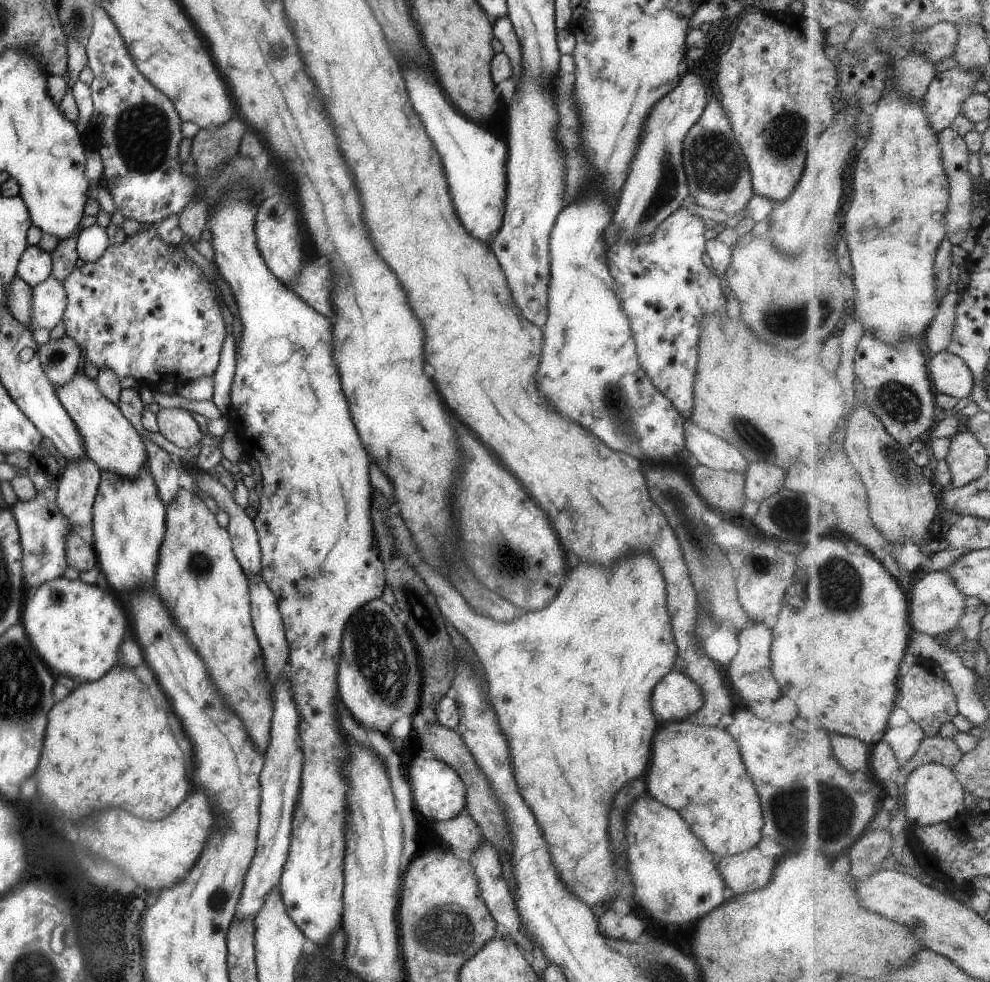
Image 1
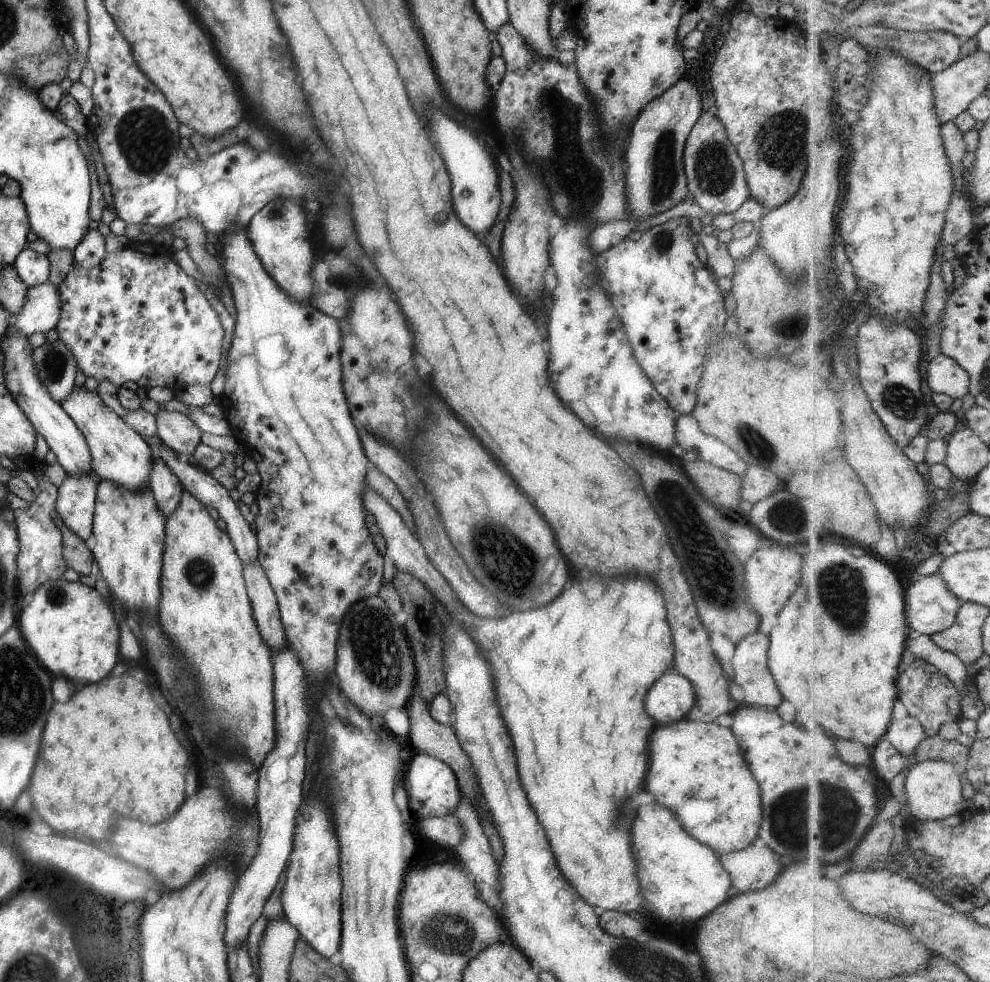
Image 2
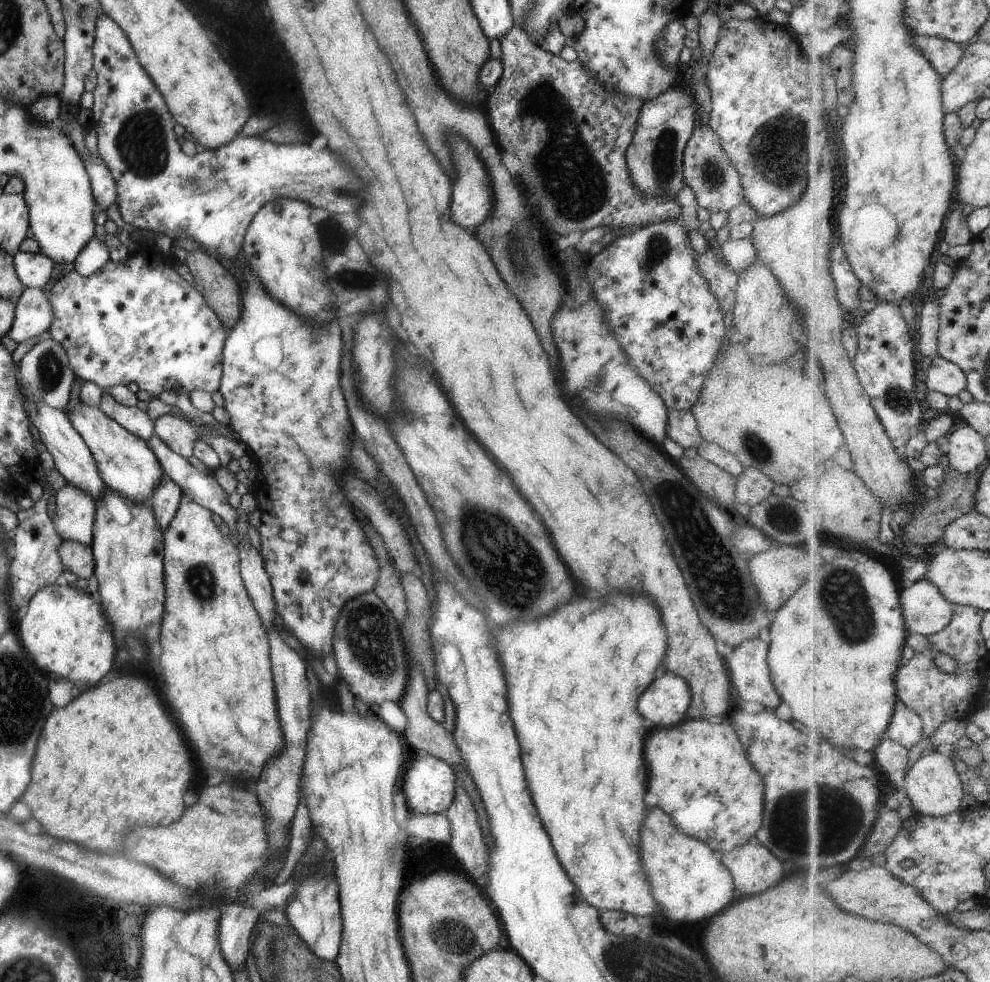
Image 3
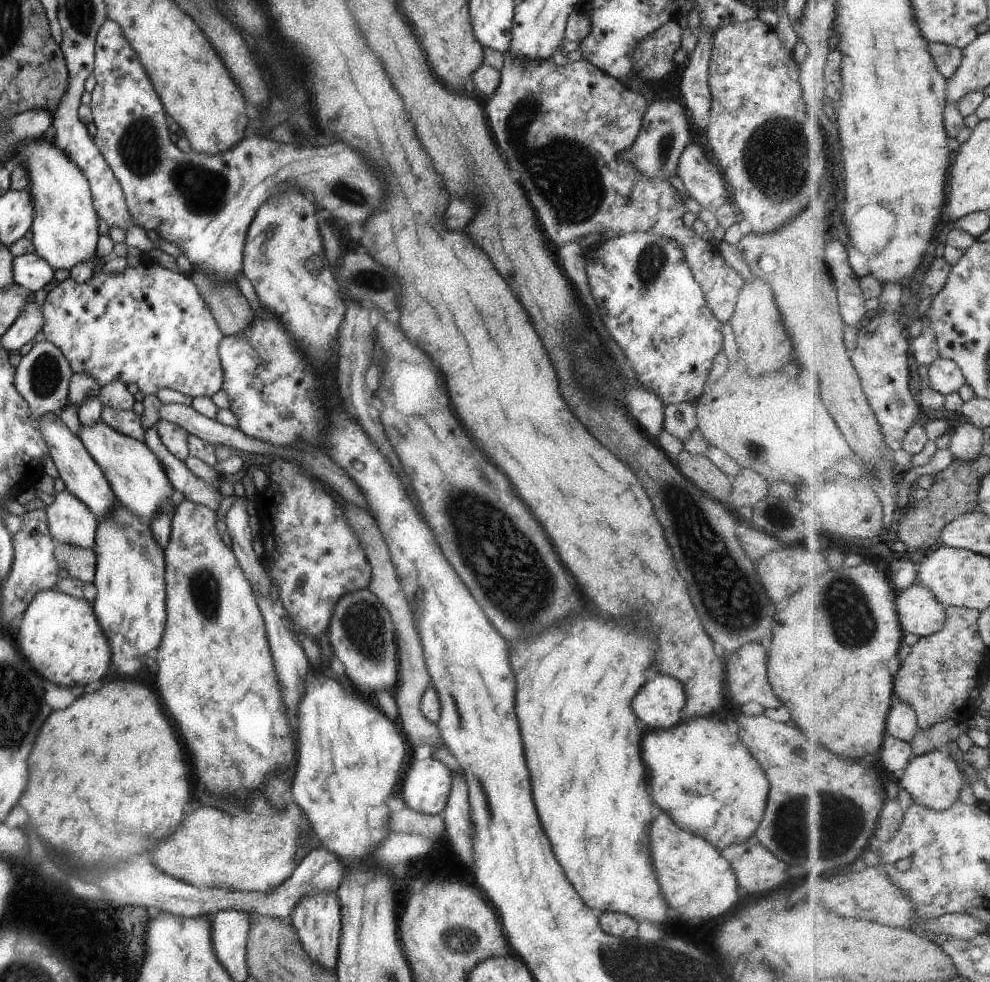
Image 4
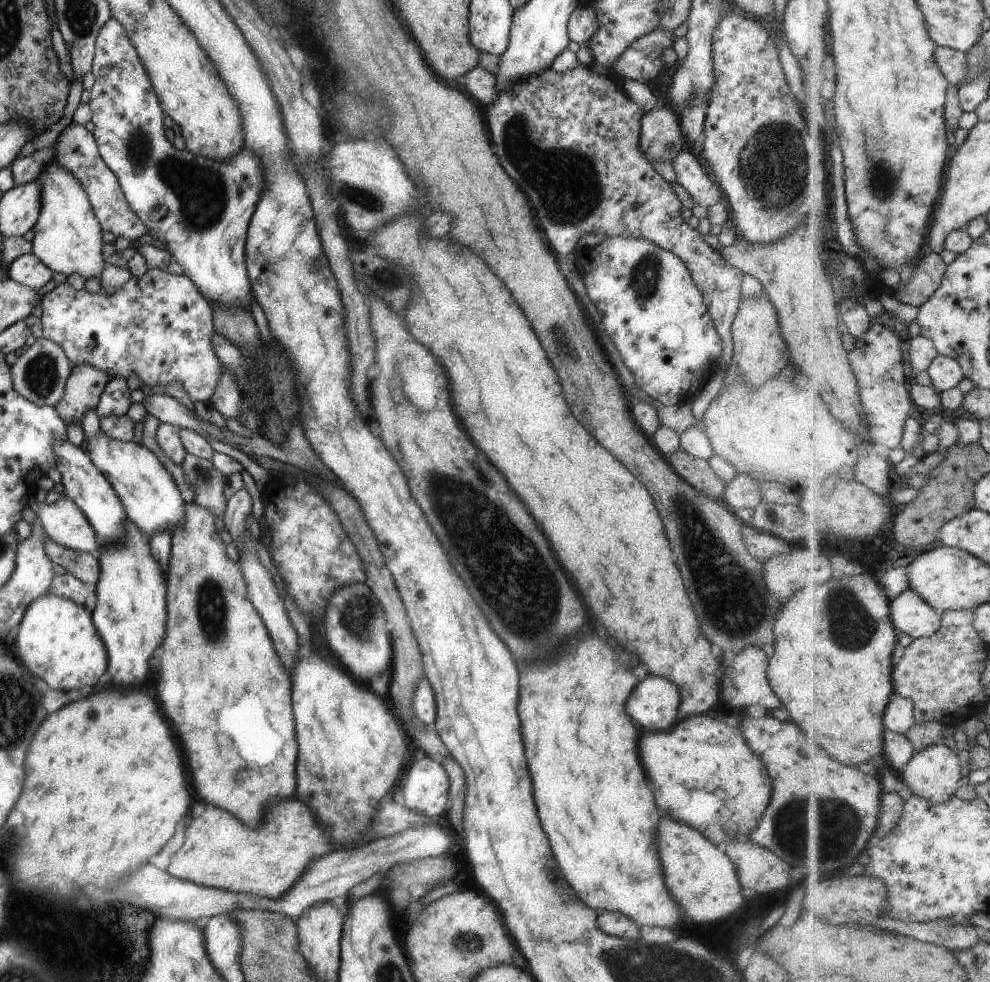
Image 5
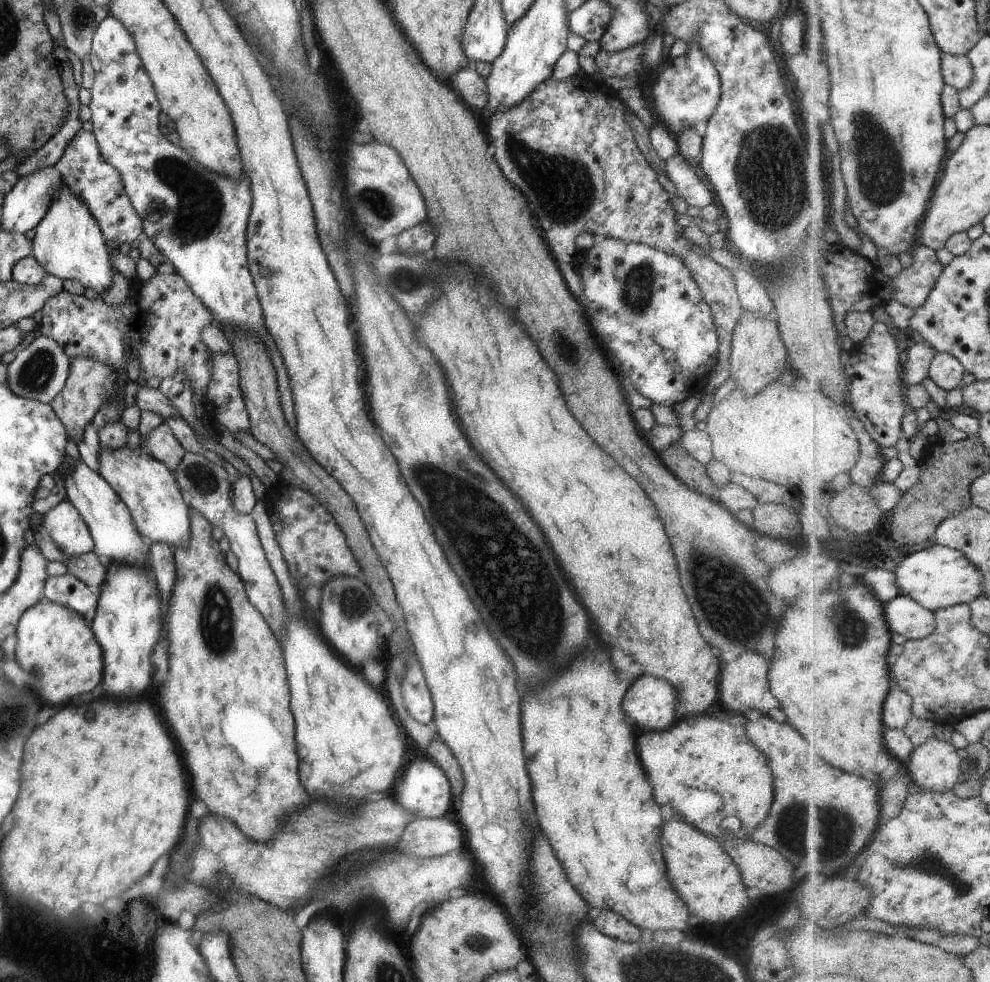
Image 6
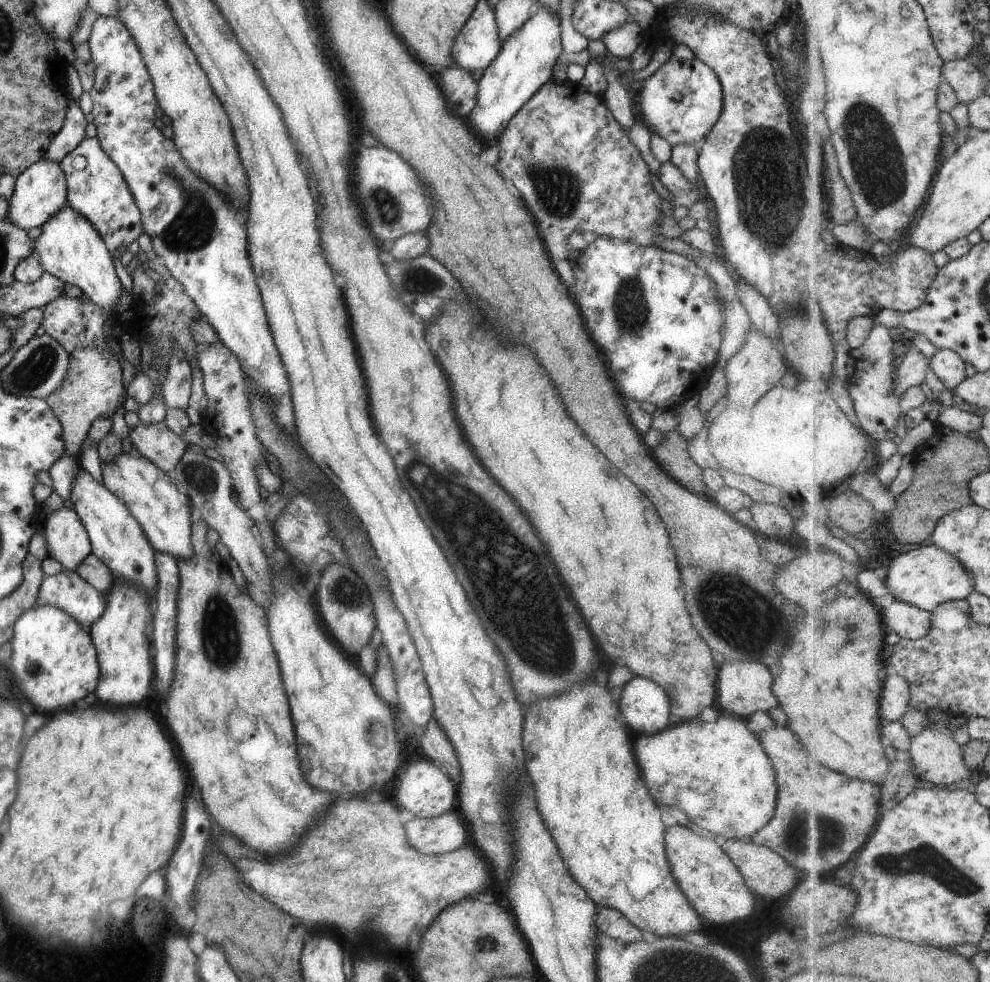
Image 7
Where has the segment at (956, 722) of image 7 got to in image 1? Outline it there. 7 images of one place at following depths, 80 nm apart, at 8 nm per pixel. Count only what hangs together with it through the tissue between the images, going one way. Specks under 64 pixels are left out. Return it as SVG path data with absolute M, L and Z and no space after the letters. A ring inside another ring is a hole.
M930 763L917 768L908 776L905 785L907 821L916 825L937 825L955 821L968 814L965 810L965 790L958 775L949 766Z

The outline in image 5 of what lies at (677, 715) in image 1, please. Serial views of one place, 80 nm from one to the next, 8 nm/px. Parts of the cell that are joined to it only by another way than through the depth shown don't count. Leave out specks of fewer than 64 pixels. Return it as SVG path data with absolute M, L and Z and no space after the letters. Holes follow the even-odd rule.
M646 676L625 702L625 712L639 724L639 731L669 730L676 722L680 694L676 684L663 677Z

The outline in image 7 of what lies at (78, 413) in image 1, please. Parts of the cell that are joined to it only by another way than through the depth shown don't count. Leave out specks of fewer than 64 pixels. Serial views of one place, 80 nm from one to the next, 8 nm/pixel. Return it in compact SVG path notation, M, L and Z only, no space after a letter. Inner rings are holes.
M121 452L112 461L100 463L100 470L105 488L124 502L155 551L169 553L176 560L191 558L190 502L160 468L143 455Z

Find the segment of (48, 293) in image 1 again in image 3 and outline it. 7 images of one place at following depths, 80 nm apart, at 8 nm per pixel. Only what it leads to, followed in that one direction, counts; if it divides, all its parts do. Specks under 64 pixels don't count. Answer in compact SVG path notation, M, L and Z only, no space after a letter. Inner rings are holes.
M26 287L15 304L14 317L5 335L19 344L48 330L51 321L48 292L41 287Z

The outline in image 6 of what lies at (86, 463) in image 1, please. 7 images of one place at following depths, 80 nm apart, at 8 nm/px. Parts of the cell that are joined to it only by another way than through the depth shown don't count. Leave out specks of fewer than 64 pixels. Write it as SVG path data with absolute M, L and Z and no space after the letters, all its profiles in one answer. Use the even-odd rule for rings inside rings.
M60 501L42 515L43 528L63 554L79 556L94 550L87 525L69 501Z

